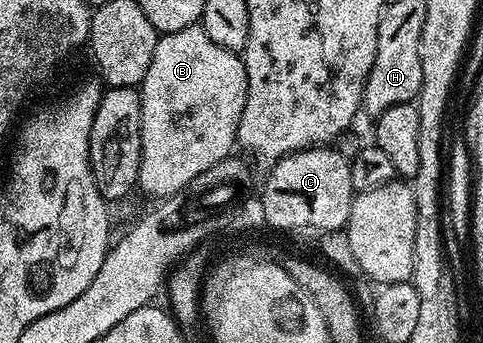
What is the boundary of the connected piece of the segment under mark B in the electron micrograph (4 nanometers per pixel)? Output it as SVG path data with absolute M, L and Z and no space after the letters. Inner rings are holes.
M200 24L179 28L179 32L162 34L151 56L151 68L141 82L141 163L137 181L153 200L164 200L177 194L195 176L215 168L230 157L237 146L239 120L243 104L247 104L247 72L245 59L240 53L223 48L207 36Z

